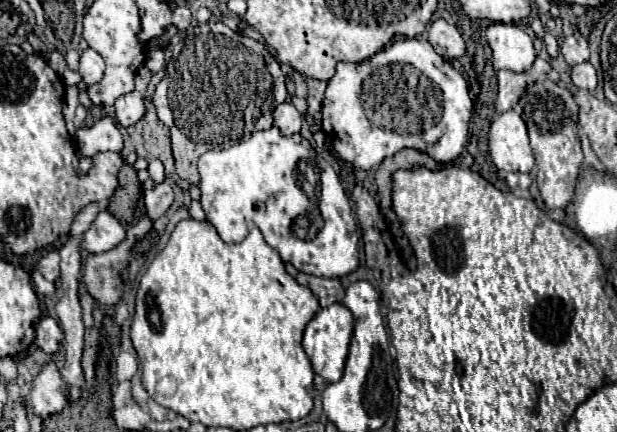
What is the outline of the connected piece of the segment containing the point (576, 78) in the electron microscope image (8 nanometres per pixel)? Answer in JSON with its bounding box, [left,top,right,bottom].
[571,62,597,92]

